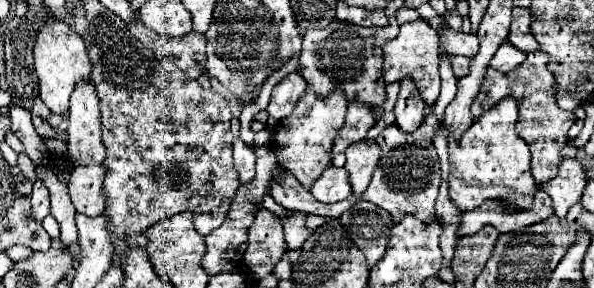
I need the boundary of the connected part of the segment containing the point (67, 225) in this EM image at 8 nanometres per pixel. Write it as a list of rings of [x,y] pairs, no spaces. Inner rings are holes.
[[[37,167],[39,177],[47,183],[47,189],[51,191],[51,215],[57,219],[61,227],[61,241],[67,247],[75,247],[77,241],[77,227],[75,227],[75,207],[69,199],[67,185],[63,185],[49,167]]]

